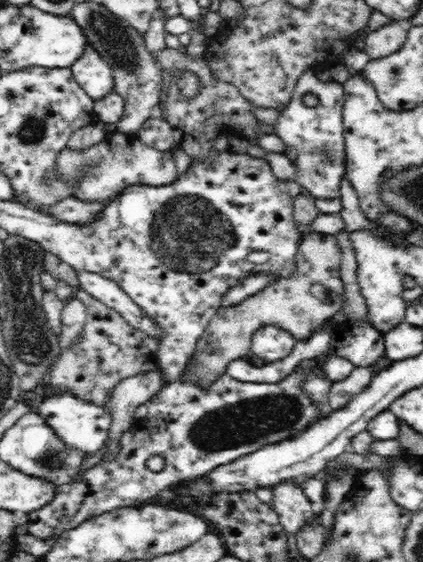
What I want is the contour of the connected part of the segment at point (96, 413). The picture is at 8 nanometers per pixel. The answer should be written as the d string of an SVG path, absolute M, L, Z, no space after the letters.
M70 392L44 399L37 413L46 420L46 423L68 448L79 449L79 452L86 457L94 456L103 449L107 441L107 433L110 429L110 412L104 406L84 401Z

